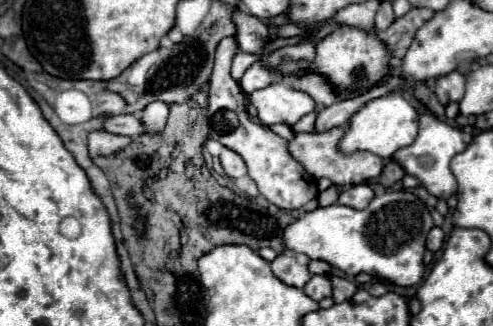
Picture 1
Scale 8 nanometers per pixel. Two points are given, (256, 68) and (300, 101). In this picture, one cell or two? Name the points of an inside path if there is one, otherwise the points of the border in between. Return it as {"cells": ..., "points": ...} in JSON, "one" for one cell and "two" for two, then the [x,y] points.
{"cells":"two","points":[[247,97],[251,93],[254,93],[259,89],[264,89],[265,87],[271,85],[271,83],[274,83],[278,80]]}

